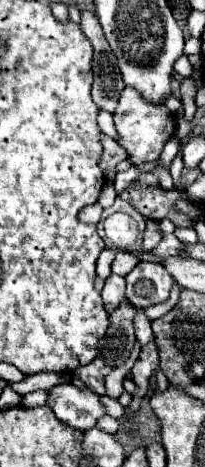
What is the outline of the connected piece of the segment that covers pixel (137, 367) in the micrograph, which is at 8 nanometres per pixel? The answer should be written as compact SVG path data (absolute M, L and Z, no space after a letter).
M150 343L146 349L140 351L140 357L134 363L134 367L132 367L132 381L138 385L138 391L132 395L134 401L130 403L132 411L138 409L140 399L146 395L146 391L148 391L148 379L152 377L152 373L154 373L156 367L158 367L158 351L156 351L156 345Z

